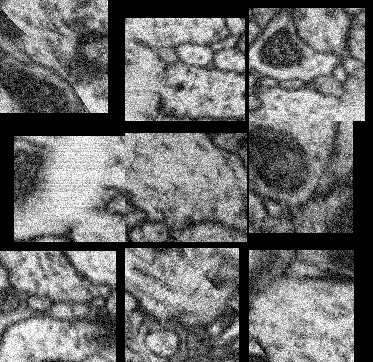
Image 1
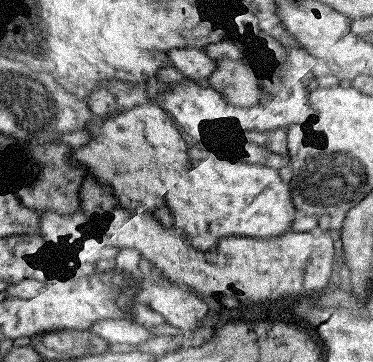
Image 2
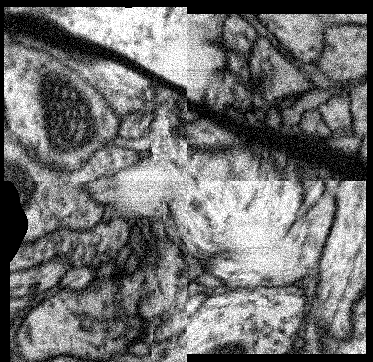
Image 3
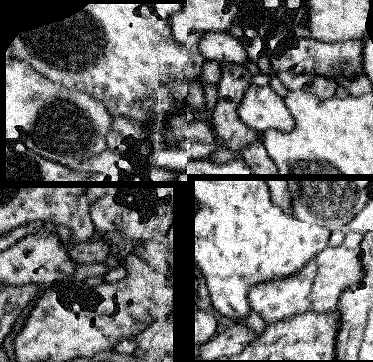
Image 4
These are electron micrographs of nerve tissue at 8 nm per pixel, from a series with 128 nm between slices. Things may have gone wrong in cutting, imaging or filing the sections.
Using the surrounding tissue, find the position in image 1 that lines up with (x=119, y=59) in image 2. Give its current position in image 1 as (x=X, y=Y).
(x=132, y=57)

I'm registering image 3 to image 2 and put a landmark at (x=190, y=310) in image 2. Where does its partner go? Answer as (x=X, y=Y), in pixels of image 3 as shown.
(x=180, y=292)

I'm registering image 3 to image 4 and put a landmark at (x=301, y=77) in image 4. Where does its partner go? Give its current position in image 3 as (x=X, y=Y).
(x=293, y=113)

